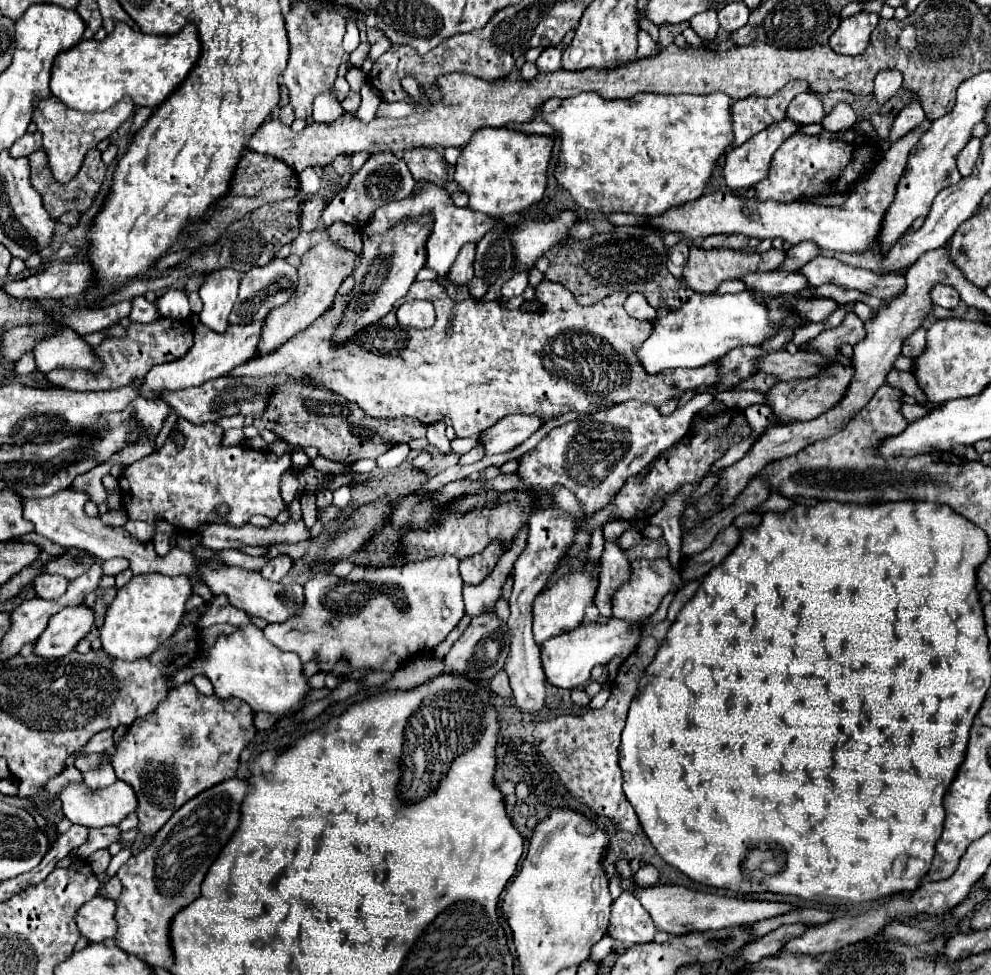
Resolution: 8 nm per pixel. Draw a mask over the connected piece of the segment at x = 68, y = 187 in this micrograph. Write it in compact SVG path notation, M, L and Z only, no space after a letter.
M39 149L37 153L31 153L29 155L29 163L31 163L31 181L33 181L33 187L41 193L43 197L43 205L47 209L47 213L53 217L53 219L59 219L63 213L67 211L85 211L91 207L99 187L101 187L101 181L105 177L105 163L101 161L101 151L99 149L89 149L85 159L83 159L83 165L79 169L79 173L69 181L69 183L59 183L53 175L51 175L51 169L49 169L49 161L47 161L47 153L45 149Z

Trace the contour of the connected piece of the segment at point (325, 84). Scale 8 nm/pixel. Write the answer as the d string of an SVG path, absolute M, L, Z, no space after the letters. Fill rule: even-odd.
M297 3L287 13L285 26L287 30L291 55L289 55L287 69L283 71L283 83L289 89L291 105L297 119L311 117L313 99L325 91L329 91L337 79L337 71L343 59L343 35L345 35L345 19L337 13L321 13L313 15L303 3Z

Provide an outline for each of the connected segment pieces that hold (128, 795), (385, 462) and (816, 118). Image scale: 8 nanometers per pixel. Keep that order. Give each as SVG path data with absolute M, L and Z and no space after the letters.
M115 781L113 785L109 785L109 789L99 789L99 791L85 789L83 783L69 785L59 795L63 801L65 817L71 823L79 823L79 825L87 825L87 827L119 825L127 815L137 811L137 793L133 791L131 785L125 785L125 781Z
M399 443L399 445L391 447L385 455L381 455L381 457L377 459L377 467L381 467L383 471L389 471L389 469L397 467L399 463L403 463L405 457L409 455L409 451L411 451L411 447L409 447L408 444Z
M801 93L787 107L787 119L799 125L821 123L823 117L825 117L825 111L815 93Z

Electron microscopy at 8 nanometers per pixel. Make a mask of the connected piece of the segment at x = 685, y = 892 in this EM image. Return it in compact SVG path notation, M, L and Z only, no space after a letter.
M621 877L621 889L633 893L641 901L645 911L651 915L651 919L655 921L655 927L659 931L665 931L667 935L687 935L693 931L737 927L737 925L747 925L759 919L767 919L767 917L775 917L775 915L791 911L791 905L785 905L785 903L699 893L699 891L685 889L679 885L655 885L655 887L643 889L643 887L637 887L633 879L625 879L625 877Z

